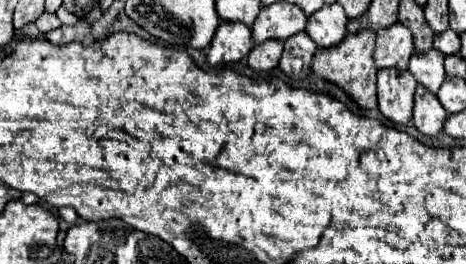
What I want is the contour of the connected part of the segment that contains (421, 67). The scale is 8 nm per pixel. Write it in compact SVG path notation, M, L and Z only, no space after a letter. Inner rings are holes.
M434 48L430 52L424 52L424 54L412 54L408 70L412 72L412 76L422 86L436 92L446 78L446 74L444 74L444 54L434 50Z

